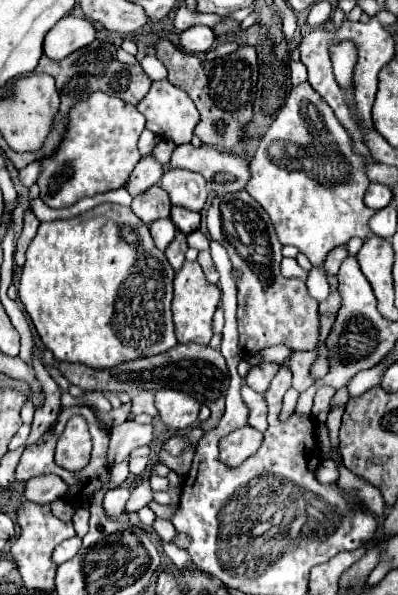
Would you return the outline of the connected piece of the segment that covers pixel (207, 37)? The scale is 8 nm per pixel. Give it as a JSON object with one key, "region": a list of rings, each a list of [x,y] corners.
{"region":[[[189,27],[185,31],[179,33],[179,43],[181,49],[187,53],[207,53],[213,47],[215,35],[211,31],[211,27]]]}

